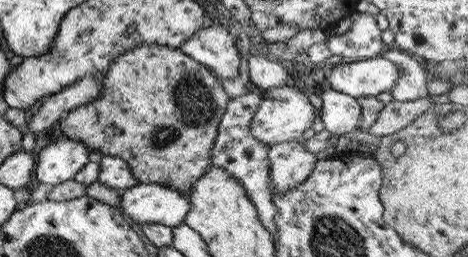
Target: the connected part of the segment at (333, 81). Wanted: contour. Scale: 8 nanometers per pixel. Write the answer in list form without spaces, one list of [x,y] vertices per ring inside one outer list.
[[[381,55],[364,61],[336,61],[329,74],[327,86],[354,99],[388,93],[397,81],[396,65]]]

